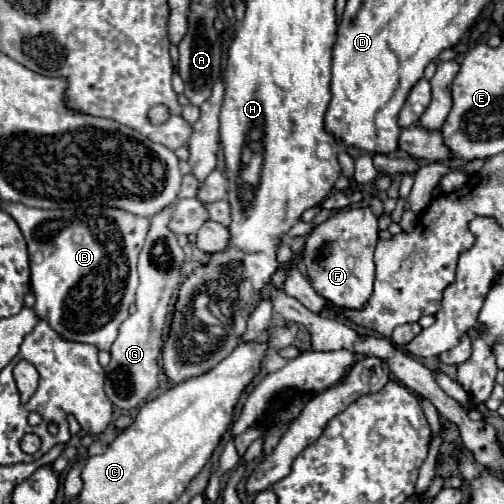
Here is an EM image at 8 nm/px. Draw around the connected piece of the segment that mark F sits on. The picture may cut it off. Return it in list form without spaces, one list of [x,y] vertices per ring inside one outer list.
[[[352,209],[348,213],[338,213],[330,217],[328,221],[320,223],[308,237],[306,249],[304,249],[304,261],[302,261],[302,273],[310,279],[312,287],[326,297],[330,303],[342,307],[342,309],[364,309],[364,305],[370,299],[372,285],[374,285],[374,247],[378,243],[378,217],[372,213],[372,209]]]

